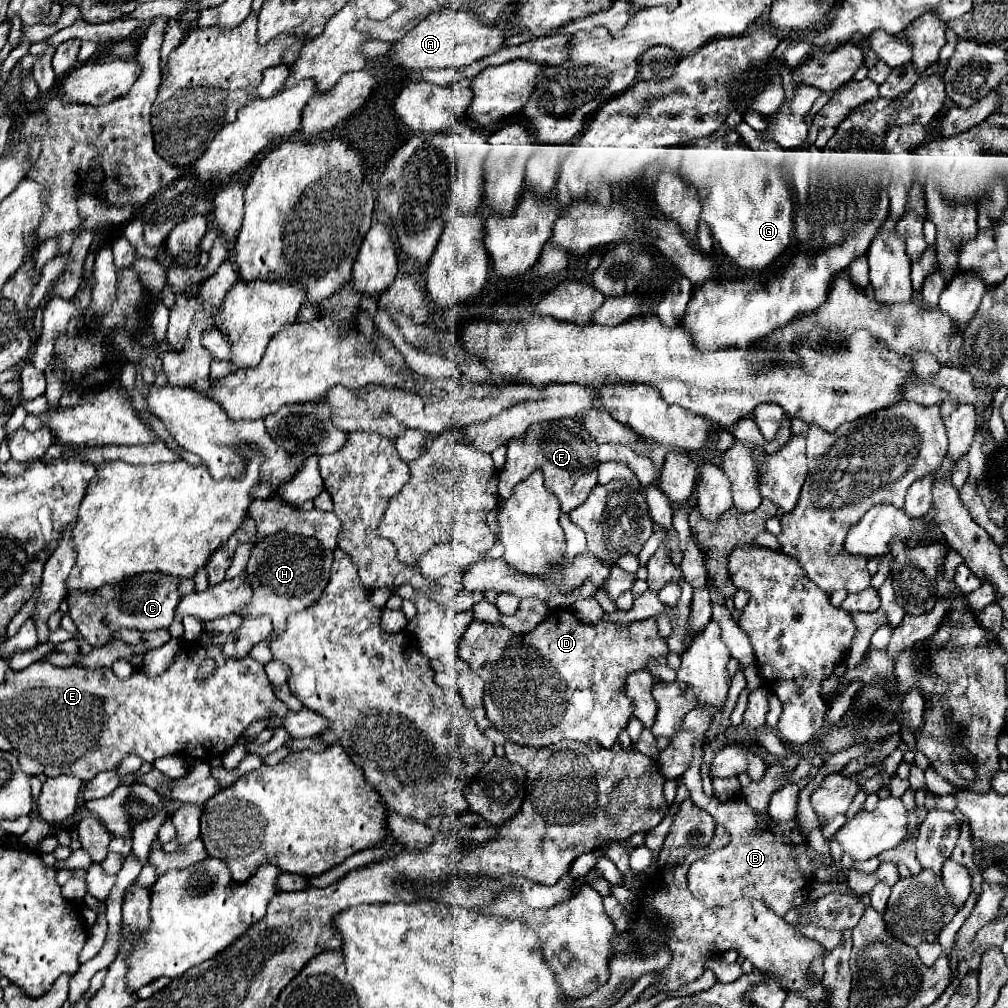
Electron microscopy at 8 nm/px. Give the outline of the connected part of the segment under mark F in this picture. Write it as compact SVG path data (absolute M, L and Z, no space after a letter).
M573 419L549 421L531 425L525 437L519 437L507 445L507 461L499 471L499 495L507 499L513 487L525 481L533 471L545 473L545 487L557 495L561 509L569 513L579 507L597 485L597 441Z

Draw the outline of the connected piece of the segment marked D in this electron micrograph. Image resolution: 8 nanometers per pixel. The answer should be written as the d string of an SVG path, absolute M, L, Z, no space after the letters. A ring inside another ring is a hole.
M563 609L557 615L549 615L537 629L527 635L513 635L501 625L489 625L485 621L473 621L461 639L459 657L471 665L471 669L485 681L485 709L487 719L497 731L501 731L511 743L523 747L549 747L563 739L571 741L599 741L611 749L617 743L619 733L633 717L633 701L625 695L625 677L633 671L645 669L651 661L667 663L667 643L659 635L657 621L635 621L627 627L613 623L587 625L579 621L571 611Z

